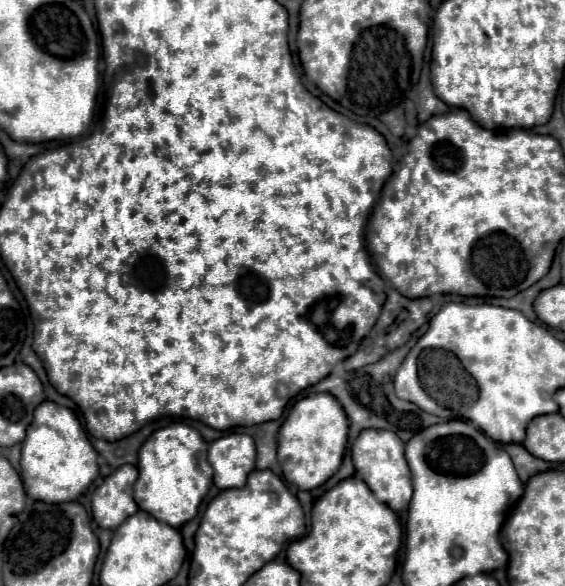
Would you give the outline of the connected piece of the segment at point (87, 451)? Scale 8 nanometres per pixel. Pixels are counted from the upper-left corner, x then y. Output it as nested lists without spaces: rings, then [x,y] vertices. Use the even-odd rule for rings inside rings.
[[[50,400],[34,410],[34,422],[28,426],[22,442],[22,482],[30,498],[42,502],[74,502],[98,476],[96,450],[72,410]]]

